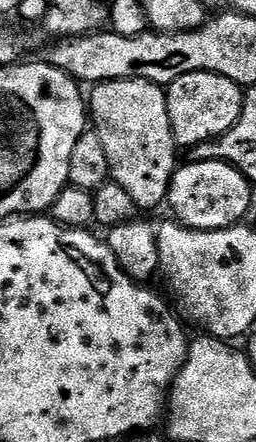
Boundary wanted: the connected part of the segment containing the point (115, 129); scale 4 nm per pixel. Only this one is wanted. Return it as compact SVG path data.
M126 78L100 82L92 90L95 91L89 94L89 118L101 136L111 169L110 181L121 184L121 188L133 196L133 204L137 204L140 211L162 207L177 169L177 147L169 124L166 89L156 82Z

